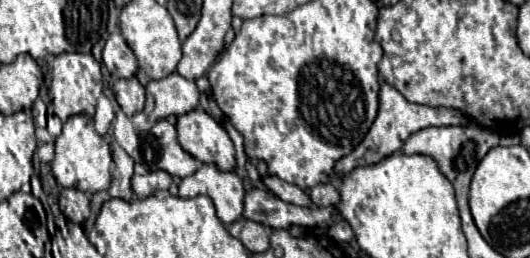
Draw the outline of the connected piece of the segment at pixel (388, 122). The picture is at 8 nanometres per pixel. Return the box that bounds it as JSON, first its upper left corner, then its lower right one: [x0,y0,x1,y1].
[331,83,469,179]

